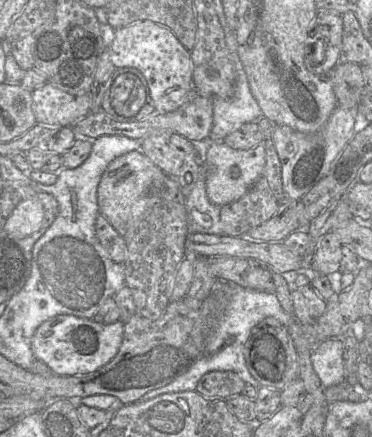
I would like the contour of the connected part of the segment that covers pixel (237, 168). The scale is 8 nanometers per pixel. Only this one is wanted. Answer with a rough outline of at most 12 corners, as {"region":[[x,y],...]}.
{"region":[[265,140],[249,150],[214,141],[206,192],[218,206],[239,200],[262,176]]}

